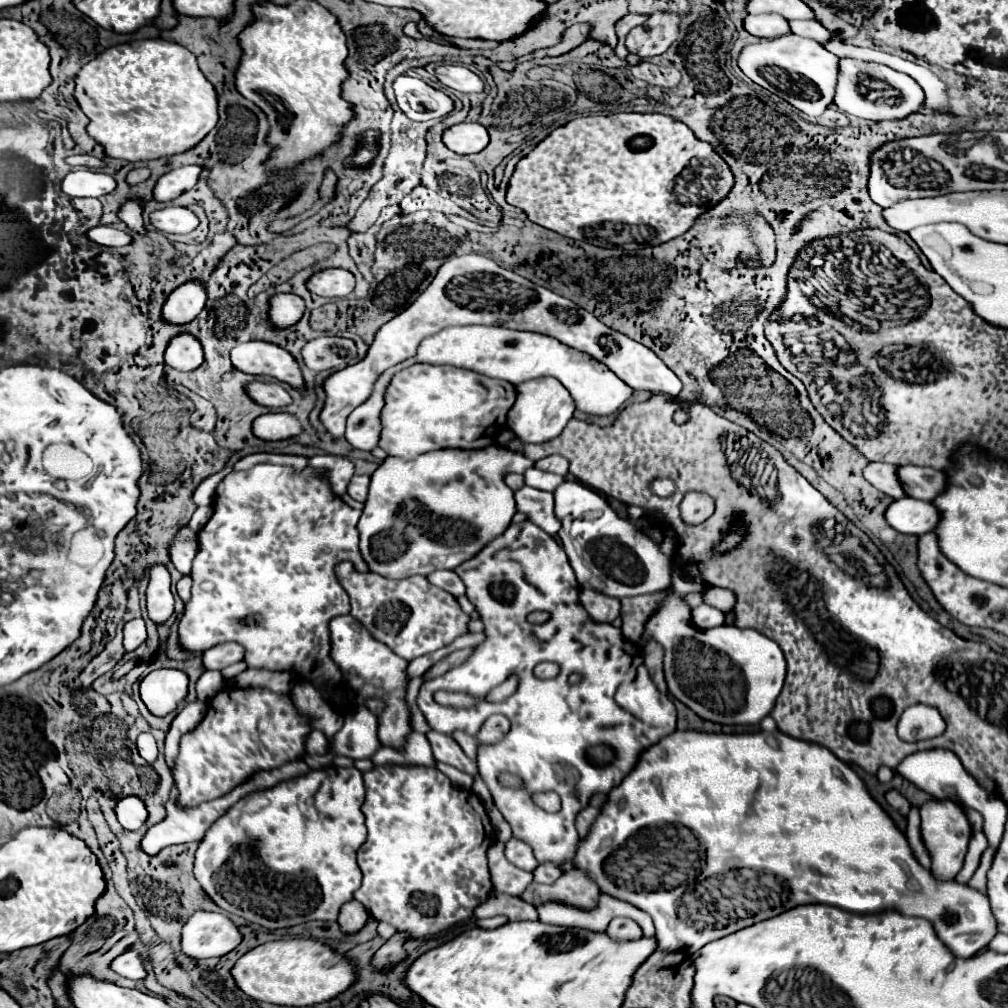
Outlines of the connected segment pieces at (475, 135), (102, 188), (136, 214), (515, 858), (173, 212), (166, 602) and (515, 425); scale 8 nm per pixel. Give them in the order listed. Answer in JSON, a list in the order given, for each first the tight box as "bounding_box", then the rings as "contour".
[{"bounding_box":[443,123,489,155],"contour":[[[459,123],[443,133],[443,141],[451,151],[459,155],[469,155],[479,153],[487,147],[489,133],[479,123]]]},{"bounding_box":[61,169,115,197],"contour":[[[77,169],[63,179],[61,189],[69,197],[101,197],[115,189],[115,179],[107,173]]]},{"bounding_box":[119,201,147,235],"contour":[[[127,201],[127,203],[121,207],[119,217],[121,217],[121,221],[123,221],[133,233],[147,235],[147,229],[143,227],[143,219],[141,219],[141,207],[139,207],[137,201]]]},{"bounding_box":[505,837,539,871],"contour":[[[515,837],[507,841],[505,855],[513,865],[517,865],[519,869],[525,869],[525,871],[533,871],[539,865],[539,861],[533,855],[533,849],[525,841],[515,839]]]},{"bounding_box":[151,207,199,233],"contour":[[[165,207],[151,213],[151,225],[163,233],[191,233],[199,225],[199,219],[185,207]]]},{"bounding_box":[147,563,173,625],"contour":[[[153,563],[149,569],[147,611],[157,625],[167,621],[173,613],[173,593],[169,587],[171,587],[171,575],[167,567],[163,563]]]},{"bounding_box":[507,379,573,443],"contour":[[[555,379],[527,381],[516,388],[516,401],[507,413],[507,427],[515,431],[517,439],[523,443],[545,443],[555,439],[565,429],[573,417],[573,411],[573,399],[569,397],[569,391]]]}]

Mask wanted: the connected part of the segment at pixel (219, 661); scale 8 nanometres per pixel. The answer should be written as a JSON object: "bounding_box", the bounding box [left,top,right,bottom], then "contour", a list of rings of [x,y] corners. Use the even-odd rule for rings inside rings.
{"bounding_box":[203,641,245,669],"contour":[[[227,641],[205,651],[203,663],[205,663],[205,669],[225,669],[233,663],[243,661],[243,657],[245,657],[245,647],[237,645],[235,641]]]}

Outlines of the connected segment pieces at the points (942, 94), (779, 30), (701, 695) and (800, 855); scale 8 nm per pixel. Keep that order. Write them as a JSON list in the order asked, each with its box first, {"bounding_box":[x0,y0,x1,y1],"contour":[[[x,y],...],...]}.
[{"bounding_box":[847,45,951,113],"contour":[[[847,45],[847,57],[889,65],[891,69],[897,69],[899,73],[913,77],[925,89],[927,107],[931,107],[935,113],[949,113],[951,111],[949,109],[947,83],[937,73],[933,73],[929,67],[905,61],[905,59],[895,57],[891,53],[883,53],[883,51],[875,51],[875,49],[863,49],[863,47],[855,47],[855,45]]]},{"bounding_box":[745,15,791,39],"contour":[[[749,15],[745,19],[745,29],[751,35],[763,37],[763,39],[775,39],[791,33],[789,23],[777,15]]]},{"bounding_box":[639,559,785,725],"contour":[[[691,559],[679,569],[673,569],[667,597],[663,599],[661,607],[645,621],[639,645],[645,647],[653,639],[663,647],[663,667],[669,693],[699,717],[725,725],[759,723],[771,713],[775,699],[781,693],[785,681],[783,651],[775,641],[755,629],[719,625],[701,631],[691,627],[693,623],[687,617],[691,615],[691,607],[683,597],[687,593],[705,589],[707,585],[701,579],[697,561]]]},{"bounding_box":[577,731,997,957],"contour":[[[675,731],[667,737],[663,737],[657,745],[651,745],[639,759],[637,767],[623,779],[621,785],[617,785],[609,799],[593,823],[587,839],[581,841],[577,849],[577,869],[587,871],[593,881],[599,885],[601,891],[609,893],[611,897],[629,901],[637,905],[639,909],[647,911],[653,917],[655,929],[657,929],[657,943],[659,949],[685,949],[689,955],[693,955],[697,949],[707,945],[713,939],[721,939],[725,935],[731,935],[743,927],[755,925],[759,921],[771,919],[773,915],[779,915],[783,911],[789,911],[797,905],[807,903],[823,903],[833,905],[843,911],[851,913],[881,913],[881,911],[899,911],[903,915],[913,917],[925,917],[937,937],[951,949],[957,957],[973,957],[977,951],[989,945],[989,941],[997,935],[997,921],[989,907],[989,897],[967,883],[957,883],[955,879],[941,881],[937,879],[931,869],[925,869],[915,859],[909,841],[903,831],[897,829],[893,819],[887,815],[887,811],[869,795],[865,783],[861,777],[843,761],[839,761],[829,749],[793,739],[781,731],[759,731],[759,733],[745,733],[745,735],[717,735],[717,733],[699,733],[699,731]]]}]

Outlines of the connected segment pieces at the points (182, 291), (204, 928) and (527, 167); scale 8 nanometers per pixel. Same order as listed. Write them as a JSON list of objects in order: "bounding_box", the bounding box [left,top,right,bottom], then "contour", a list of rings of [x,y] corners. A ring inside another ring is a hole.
[{"bounding_box":[163,285,205,325],"contour":[[[181,285],[163,305],[163,321],[169,325],[191,323],[205,305],[205,285]]]},{"bounding_box":[183,911,241,959],"contour":[[[197,911],[183,927],[183,953],[193,959],[223,957],[241,943],[235,923],[221,913]]]},{"bounding_box":[507,113,735,249],"contour":[[[611,113],[611,115],[595,115],[595,117],[577,117],[557,129],[553,129],[531,153],[527,153],[515,167],[515,173],[509,181],[509,187],[507,187],[507,203],[523,209],[527,213],[527,217],[541,225],[541,227],[547,227],[559,235],[565,235],[565,237],[571,237],[571,239],[581,239],[581,241],[589,241],[593,245],[599,245],[599,247],[621,247],[621,249],[641,249],[641,247],[655,247],[655,245],[661,245],[661,243],[667,243],[679,235],[683,235],[685,231],[689,231],[697,217],[701,213],[705,213],[707,209],[715,207],[717,203],[721,203],[729,191],[733,189],[735,185],[735,177],[733,177],[733,171],[731,167],[725,163],[725,159],[705,141],[699,141],[695,137],[695,133],[679,119],[671,117],[671,115],[663,115],[663,113]],[[635,137],[651,137],[651,147],[647,149],[633,149],[631,147],[631,141]]]}]

